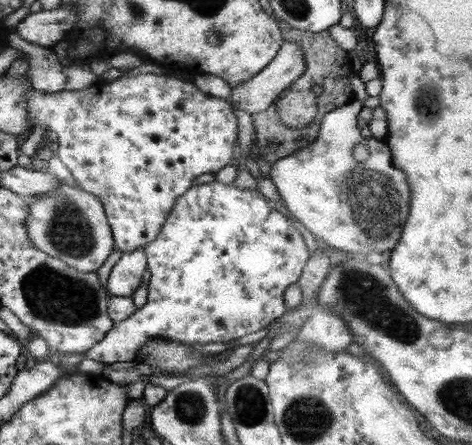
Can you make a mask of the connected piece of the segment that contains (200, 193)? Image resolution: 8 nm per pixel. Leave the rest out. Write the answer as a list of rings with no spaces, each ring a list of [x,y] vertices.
[[[218,180],[193,185],[174,204],[160,233],[143,248],[147,257],[150,281],[147,284],[147,302],[129,318],[113,322],[112,329],[93,345],[85,357],[106,365],[116,361],[133,361],[137,351],[151,338],[161,337],[185,345],[193,343],[226,343],[240,339],[248,333],[268,329],[271,339],[300,330],[310,317],[306,313],[288,313],[284,303],[286,288],[300,279],[302,268],[310,253],[302,234],[292,226],[291,220],[272,208],[261,193],[240,190],[234,183],[222,184]]]

